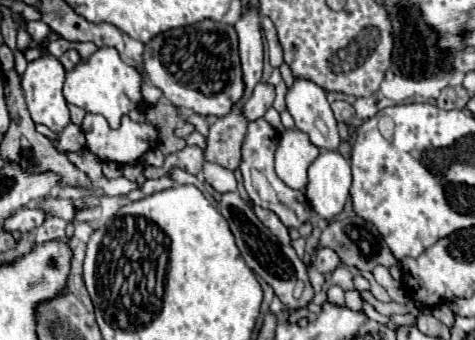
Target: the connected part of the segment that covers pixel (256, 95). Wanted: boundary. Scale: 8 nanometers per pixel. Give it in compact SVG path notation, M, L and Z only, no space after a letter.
M258 82L258 86L254 88L252 96L246 100L244 104L244 114L248 120L258 120L264 116L264 112L272 106L276 98L276 92L274 92L274 86L272 84L266 84L266 82Z

